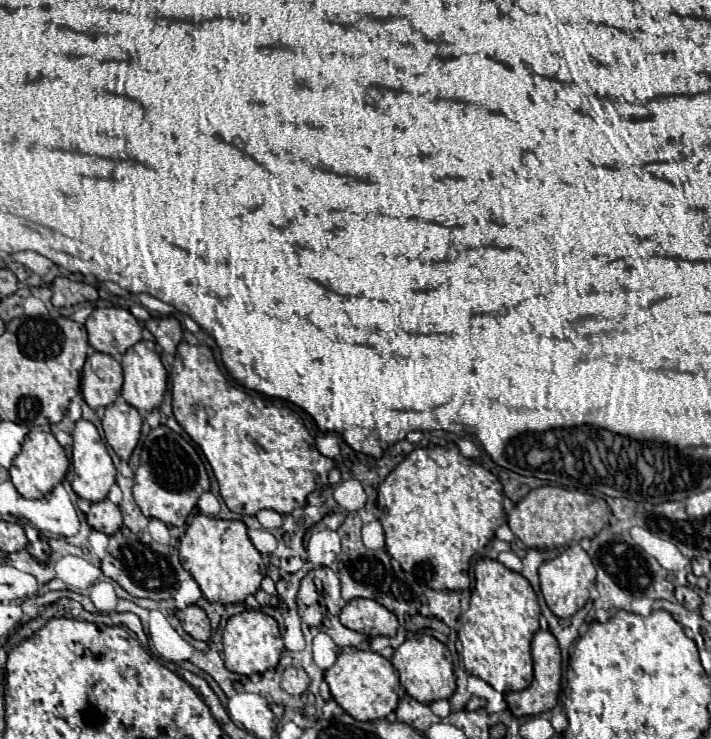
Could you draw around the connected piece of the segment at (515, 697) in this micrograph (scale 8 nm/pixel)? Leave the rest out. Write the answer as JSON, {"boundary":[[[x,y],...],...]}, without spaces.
{"boundary":[[[537,631],[531,641],[531,653],[533,653],[533,683],[523,691],[509,691],[505,693],[509,711],[515,717],[529,717],[539,715],[545,711],[551,711],[559,701],[559,685],[561,685],[561,649],[555,639],[555,635],[547,631]]]}

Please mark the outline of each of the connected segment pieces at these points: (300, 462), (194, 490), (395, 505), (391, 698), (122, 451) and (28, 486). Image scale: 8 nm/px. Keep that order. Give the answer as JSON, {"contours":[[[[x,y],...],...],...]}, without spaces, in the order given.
{"contours":[[[[179,343],[175,353],[175,363],[170,373],[173,415],[177,423],[189,433],[189,437],[203,449],[209,465],[221,487],[221,497],[225,505],[239,515],[255,515],[261,509],[273,509],[281,515],[291,513],[297,507],[307,505],[307,495],[329,485],[327,475],[335,467],[335,461],[321,455],[315,447],[315,441],[301,417],[289,407],[267,405],[263,411],[257,409],[251,397],[235,387],[231,387],[225,375],[219,371],[213,353],[205,345]]],[[[165,425],[151,429],[143,441],[141,463],[135,471],[133,485],[133,497],[143,515],[161,519],[165,525],[185,525],[197,499],[205,491],[209,491],[209,477],[195,445]]],[[[450,443],[447,446],[435,446],[433,448],[415,448],[389,475],[387,479],[379,485],[377,489],[377,507],[381,509],[381,525],[383,525],[383,531],[385,531],[385,543],[387,543],[387,553],[397,559],[401,563],[401,567],[409,573],[413,573],[419,581],[423,581],[425,585],[429,585],[431,589],[449,589],[449,591],[463,591],[463,589],[469,589],[469,561],[471,557],[483,549],[493,537],[495,537],[495,529],[505,521],[505,511],[503,511],[503,487],[501,487],[501,481],[491,473],[487,471],[485,467],[481,467],[479,463],[475,463],[473,459],[467,459],[459,453],[457,445]]],[[[343,649],[331,669],[325,671],[325,681],[331,689],[333,699],[357,721],[375,721],[395,711],[399,695],[399,677],[391,661],[375,651]]],[[[119,399],[105,409],[103,431],[113,451],[121,459],[129,459],[141,435],[141,415],[135,407],[129,407],[129,403]]],[[[31,431],[23,443],[21,453],[13,459],[13,465],[9,469],[9,477],[15,485],[15,489],[25,499],[43,499],[55,485],[59,485],[63,481],[67,467],[69,467],[69,459],[67,459],[63,447],[53,437],[53,433]]]]}

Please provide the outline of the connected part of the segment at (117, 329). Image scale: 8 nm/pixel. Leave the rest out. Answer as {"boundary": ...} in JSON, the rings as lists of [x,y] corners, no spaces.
{"boundary":[[[95,307],[87,323],[89,343],[95,351],[121,357],[129,347],[141,341],[139,321],[121,307]]]}

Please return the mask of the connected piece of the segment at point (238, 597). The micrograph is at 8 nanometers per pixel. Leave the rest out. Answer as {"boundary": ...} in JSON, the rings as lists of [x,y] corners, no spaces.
{"boundary":[[[197,513],[179,541],[179,559],[199,583],[203,597],[209,603],[221,601],[223,605],[229,605],[245,601],[247,595],[257,593],[261,579],[265,577],[263,555],[253,547],[245,523],[237,519],[215,519]]]}

